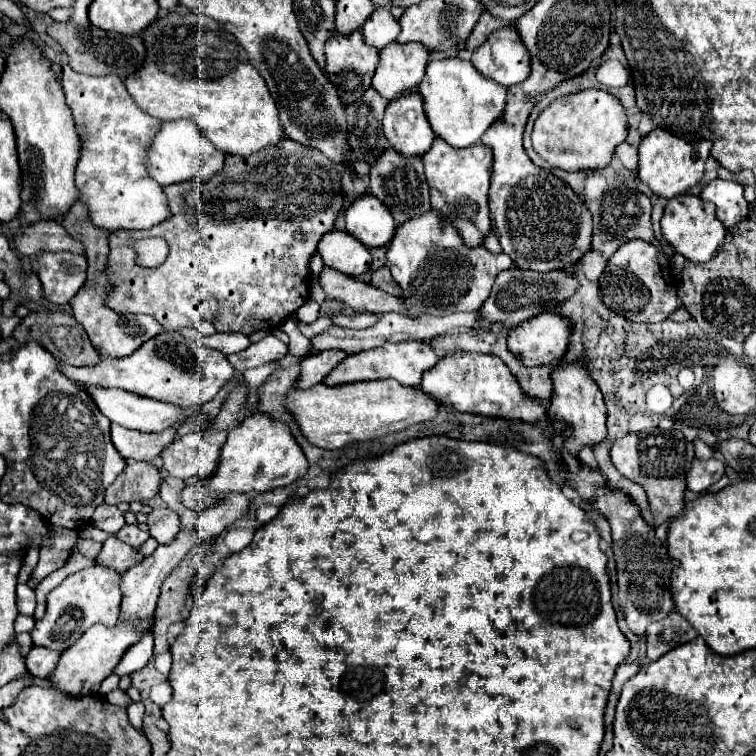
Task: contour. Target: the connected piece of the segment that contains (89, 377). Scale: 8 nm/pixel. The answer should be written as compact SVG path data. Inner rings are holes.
M166 332L160 338L152 338L144 342L136 352L132 352L126 358L100 358L94 366L84 368L72 368L64 366L60 362L60 370L70 376L72 380L78 380L88 386L100 386L100 388L120 388L144 398L170 402L182 408L200 408L208 400L212 400L218 390L232 378L234 368L226 360L226 356L214 348L202 346L200 342L188 340L184 342L178 332ZM168 336L174 336L174 344L166 342Z

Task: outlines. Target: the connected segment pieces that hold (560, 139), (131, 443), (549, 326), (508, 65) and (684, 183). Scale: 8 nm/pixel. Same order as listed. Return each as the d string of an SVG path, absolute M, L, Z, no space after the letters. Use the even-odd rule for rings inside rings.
M582 90L574 94L560 96L550 106L546 106L532 130L532 146L550 166L566 172L586 172L592 168L604 168L614 148L626 140L628 122L622 102L606 90Z
M112 424L112 442L126 460L152 462L174 440L176 430L178 428L168 428L160 434L148 434L122 428L120 424Z
M544 312L508 334L508 348L526 366L546 366L562 360L572 336L572 322L558 312Z
M514 26L492 32L492 36L472 54L472 66L504 88L520 84L530 72L530 54Z
M656 128L648 136L644 136L638 146L638 178L662 198L686 194L694 184L702 180L704 162L710 156L710 146L712 144L708 140L690 144L678 136L672 136L670 132Z

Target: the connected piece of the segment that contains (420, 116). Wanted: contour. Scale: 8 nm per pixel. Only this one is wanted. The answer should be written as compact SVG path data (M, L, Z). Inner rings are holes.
M420 94L392 100L386 108L382 128L390 146L402 156L422 156L436 138L424 116Z

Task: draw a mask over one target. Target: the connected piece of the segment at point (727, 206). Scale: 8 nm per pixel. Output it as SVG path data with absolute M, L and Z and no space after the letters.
M712 180L702 188L700 198L716 204L716 216L726 228L742 222L748 214L744 188L734 180Z

